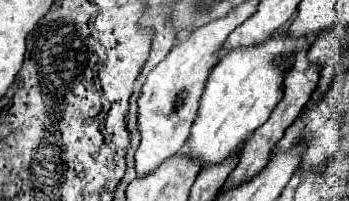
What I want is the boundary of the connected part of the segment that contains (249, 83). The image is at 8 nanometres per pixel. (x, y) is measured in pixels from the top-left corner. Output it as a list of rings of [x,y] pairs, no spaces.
[[[280,32],[256,48],[238,48],[236,52],[230,52],[224,62],[210,72],[200,98],[198,116],[190,128],[186,156],[198,160],[204,168],[220,164],[236,154],[244,140],[268,120],[276,100],[280,100],[280,84],[284,78],[280,68],[274,66],[274,58],[282,52],[300,52],[308,48],[306,40],[292,40]]]

